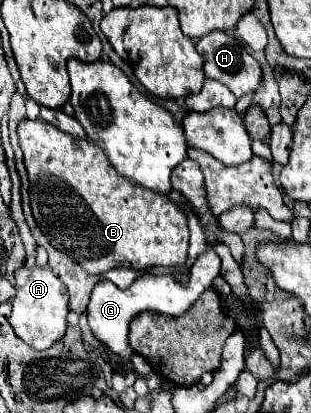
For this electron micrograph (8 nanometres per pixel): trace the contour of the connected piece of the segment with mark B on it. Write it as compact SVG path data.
M20 120L18 140L24 152L24 166L30 180L32 214L56 250L80 262L88 274L104 274L116 266L128 266L134 270L144 270L150 266L182 270L186 266L190 238L188 218L164 194L128 182L128 178L112 170L106 154L92 140L72 138L44 120Z

